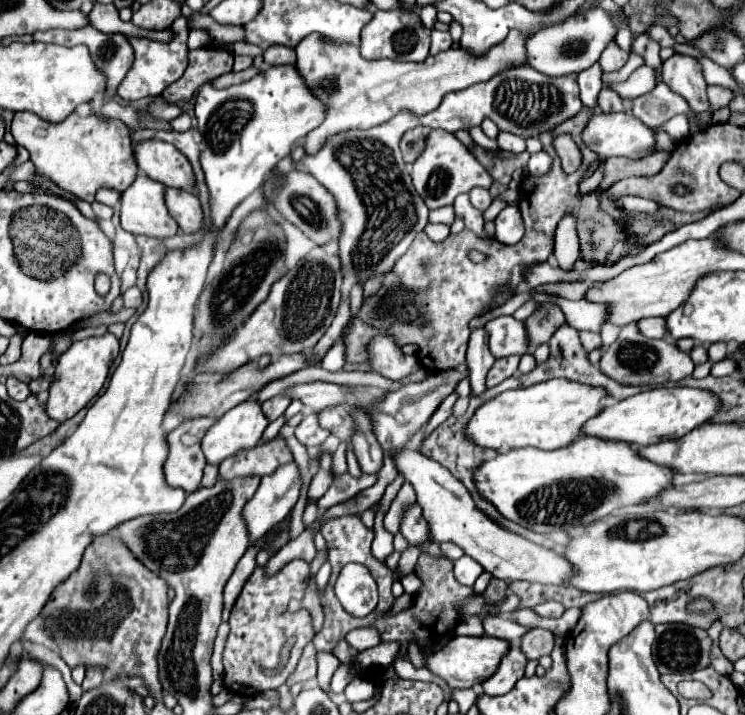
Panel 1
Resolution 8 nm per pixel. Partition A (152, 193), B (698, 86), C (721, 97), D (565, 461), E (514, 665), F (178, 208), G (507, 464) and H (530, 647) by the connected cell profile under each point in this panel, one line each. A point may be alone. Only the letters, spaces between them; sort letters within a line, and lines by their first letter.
A
B
C
D G
E
F
H

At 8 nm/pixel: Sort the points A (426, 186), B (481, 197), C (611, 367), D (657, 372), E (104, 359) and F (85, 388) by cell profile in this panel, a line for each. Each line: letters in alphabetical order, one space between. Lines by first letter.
A
B
C D
E F

